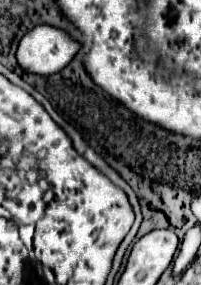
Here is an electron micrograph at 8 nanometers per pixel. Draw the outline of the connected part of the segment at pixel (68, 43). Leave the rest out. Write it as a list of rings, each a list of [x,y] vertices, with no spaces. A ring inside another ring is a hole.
[[[40,24],[24,34],[16,58],[24,70],[34,74],[54,74],[68,66],[82,44],[66,30]]]

